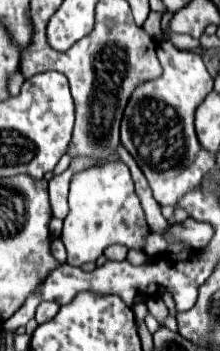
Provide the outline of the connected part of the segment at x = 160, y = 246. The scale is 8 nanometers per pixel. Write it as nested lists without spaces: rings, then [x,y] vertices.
[[[152,231],[152,233],[146,237],[146,247],[144,247],[144,251],[146,251],[148,255],[164,253],[166,249],[168,249],[168,239],[166,239],[162,233]]]

